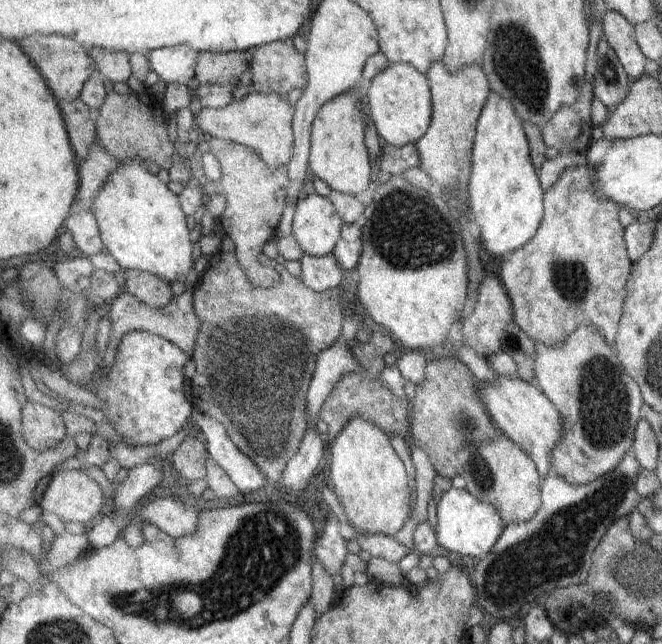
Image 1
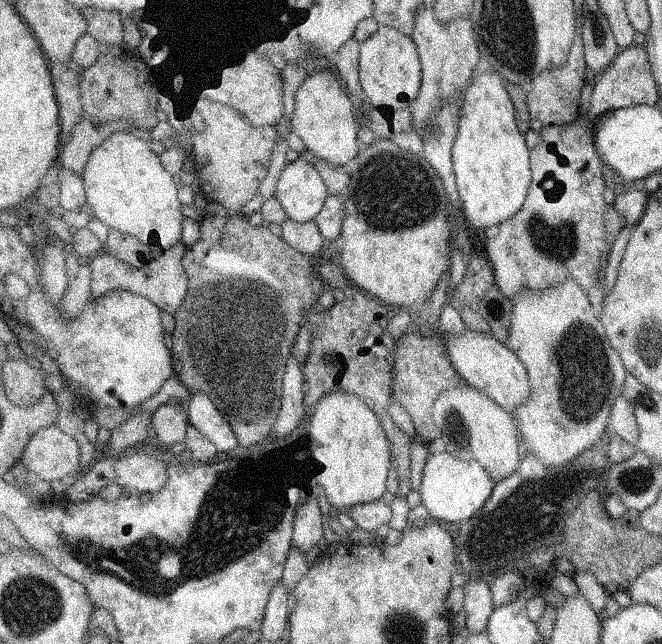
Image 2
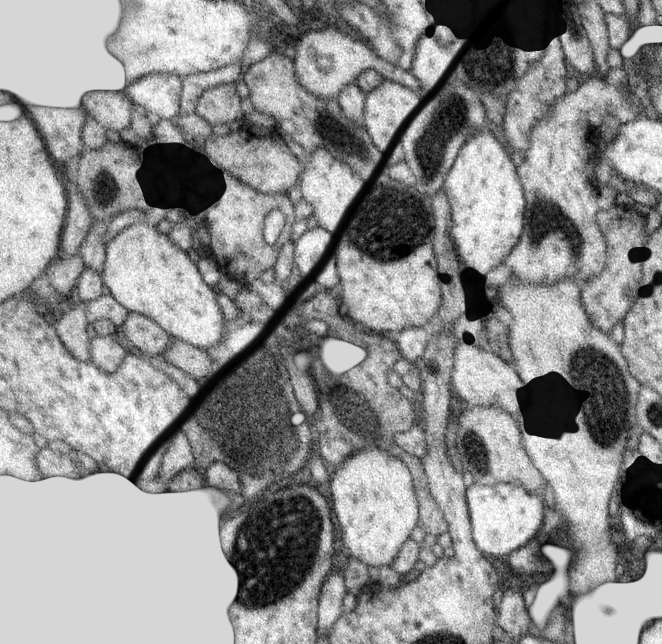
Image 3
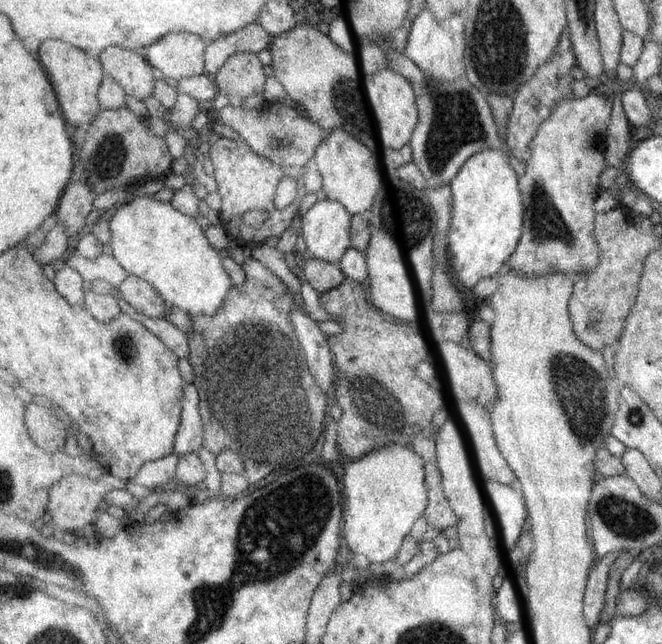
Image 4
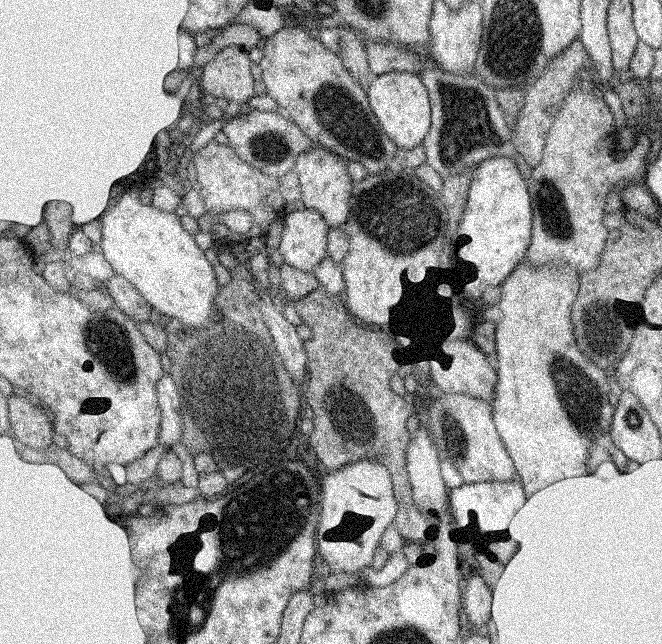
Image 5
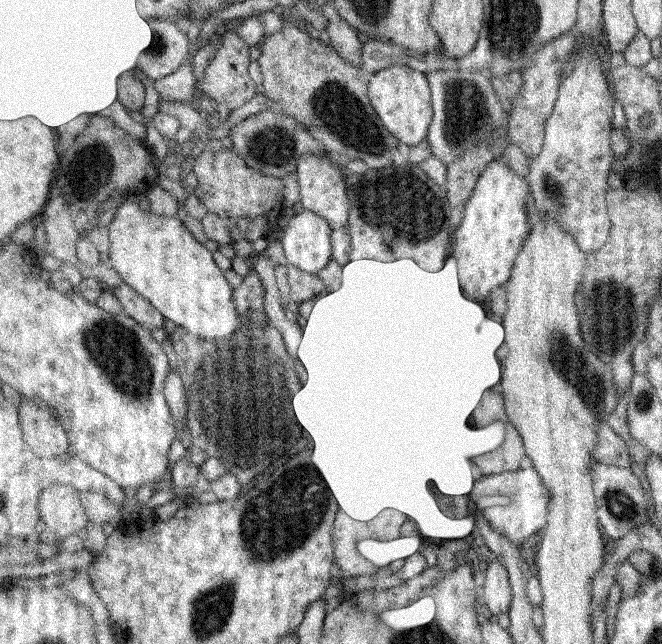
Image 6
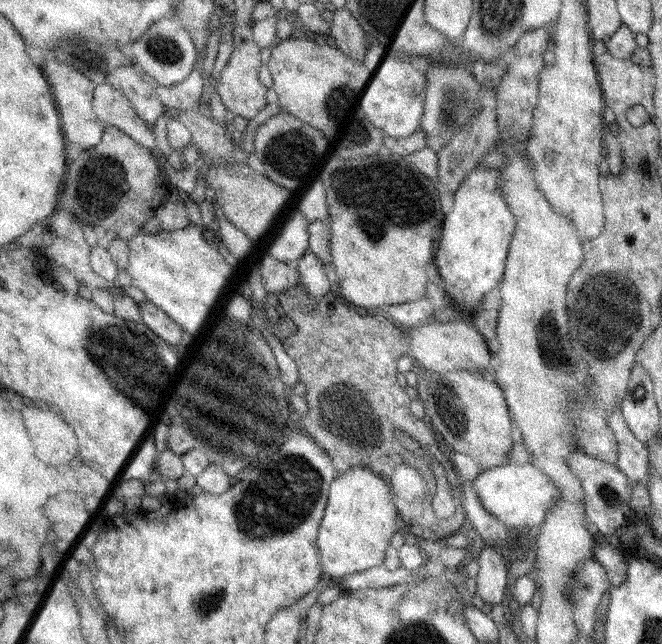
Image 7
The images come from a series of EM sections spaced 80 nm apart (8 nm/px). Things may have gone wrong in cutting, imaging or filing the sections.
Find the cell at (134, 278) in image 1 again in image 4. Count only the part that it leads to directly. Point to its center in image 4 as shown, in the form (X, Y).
(145, 299)

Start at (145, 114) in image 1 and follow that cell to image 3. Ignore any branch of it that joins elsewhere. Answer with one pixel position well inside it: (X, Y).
(112, 180)

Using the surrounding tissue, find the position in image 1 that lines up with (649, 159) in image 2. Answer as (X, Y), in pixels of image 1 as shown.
(661, 187)

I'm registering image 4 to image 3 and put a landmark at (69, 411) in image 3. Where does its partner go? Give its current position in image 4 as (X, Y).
(60, 368)

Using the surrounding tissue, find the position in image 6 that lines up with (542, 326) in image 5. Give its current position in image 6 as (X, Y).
(551, 317)

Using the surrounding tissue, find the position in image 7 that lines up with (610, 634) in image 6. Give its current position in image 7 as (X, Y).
(605, 631)

